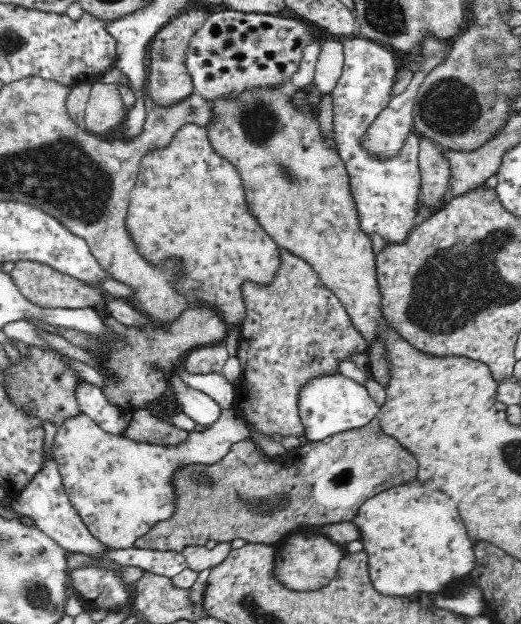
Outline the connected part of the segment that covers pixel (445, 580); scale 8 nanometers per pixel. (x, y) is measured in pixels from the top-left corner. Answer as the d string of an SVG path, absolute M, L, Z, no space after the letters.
M419 485L379 493L359 509L354 523L363 534L374 586L387 597L442 593L447 584L462 583L477 569L475 546L459 521L457 509L441 497L423 493Z

